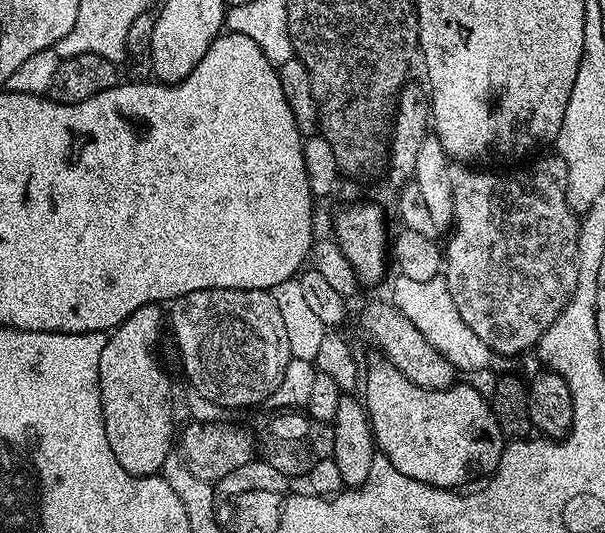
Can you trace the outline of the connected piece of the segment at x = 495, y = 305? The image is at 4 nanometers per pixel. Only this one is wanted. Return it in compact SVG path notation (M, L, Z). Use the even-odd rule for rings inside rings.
M549 153L545 159L540 159L537 163L532 163L525 169L524 175L495 175L492 171L476 171L480 169L473 169L468 165L456 165L451 168L452 172L452 197L454 199L454 217L452 218L454 226L449 232L450 239L444 247L444 264L442 267L442 277L447 281L447 288L450 291L450 295L454 300L454 305L458 308L458 313L462 317L462 321L466 321L466 325L470 325L470 329L474 329L474 333L478 333L478 337L482 337L482 341L490 347L490 349L496 352L497 355L503 355L505 357L511 357L511 355L520 355L523 351L531 352L539 343L542 333L546 333L546 329L550 329L550 325L554 325L554 321L558 317L558 313L562 313L564 306L568 304L568 298L574 293L574 285L578 281L578 233L580 232L580 219L576 212L570 209L570 205L566 201L566 177L568 176L568 170L563 161L561 161L559 155L555 153Z

